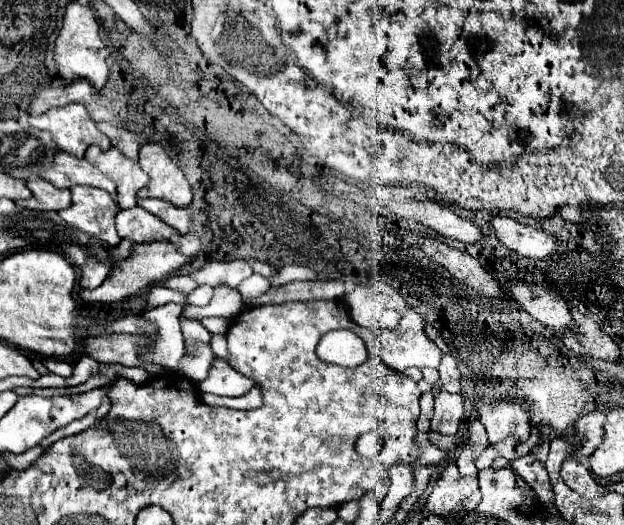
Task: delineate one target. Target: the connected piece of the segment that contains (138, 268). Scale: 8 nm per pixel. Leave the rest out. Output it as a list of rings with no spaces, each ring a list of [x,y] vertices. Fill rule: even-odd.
[[[162,241],[162,243],[134,243],[132,253],[104,279],[104,283],[96,289],[80,289],[78,295],[86,303],[114,303],[122,301],[128,295],[136,295],[146,291],[150,285],[162,283],[168,275],[178,271],[184,263],[188,263],[188,257],[184,257],[176,245]]]

